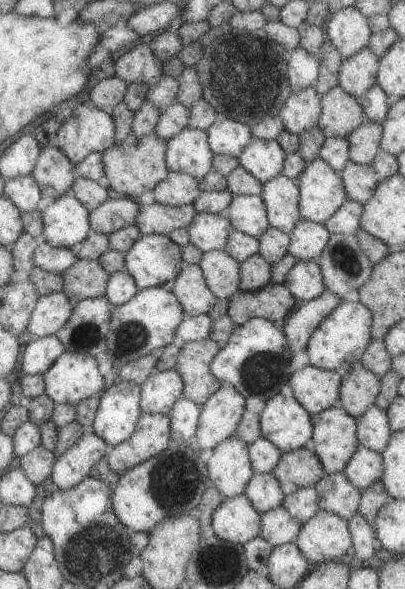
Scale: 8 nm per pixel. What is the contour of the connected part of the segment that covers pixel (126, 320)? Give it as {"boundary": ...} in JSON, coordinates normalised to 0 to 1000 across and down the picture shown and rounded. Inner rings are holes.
{"boundary":[[[412,486],[341,492],[311,514],[284,520],[274,528],[259,606],[274,606],[284,625],[291,625],[309,615],[398,596],[430,576],[432,559],[454,535]]]}

